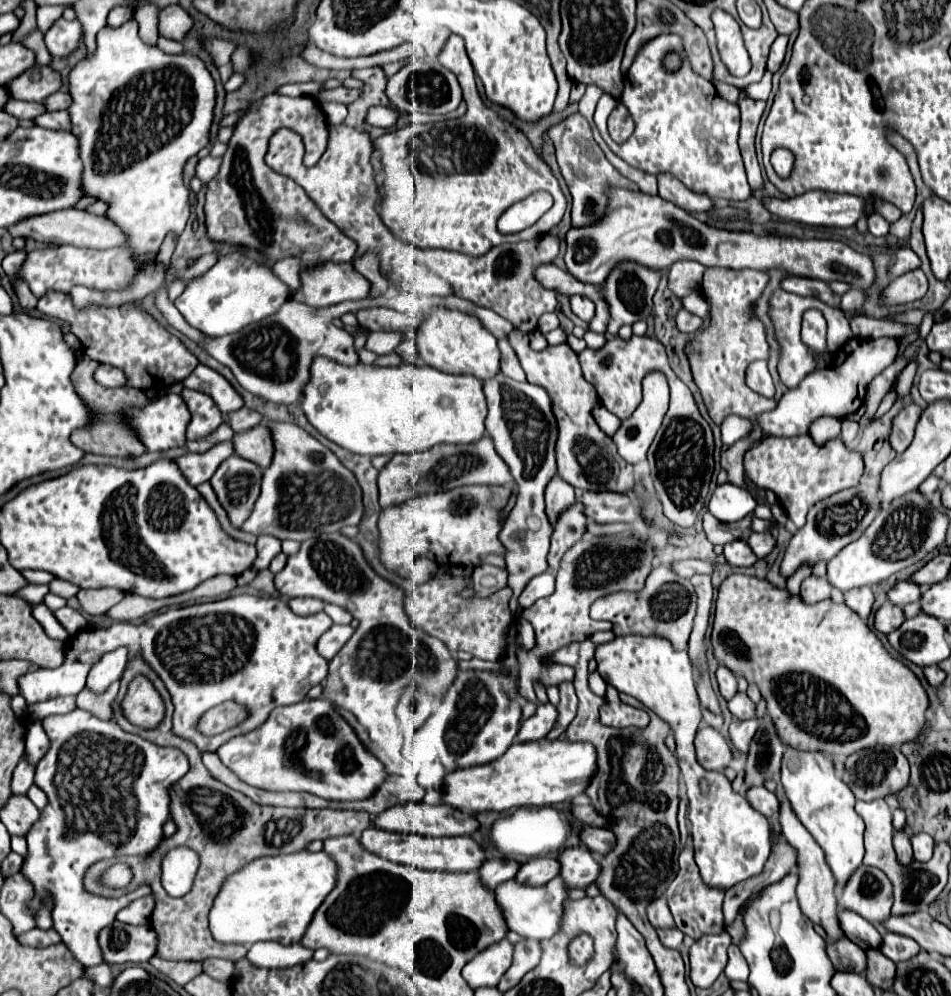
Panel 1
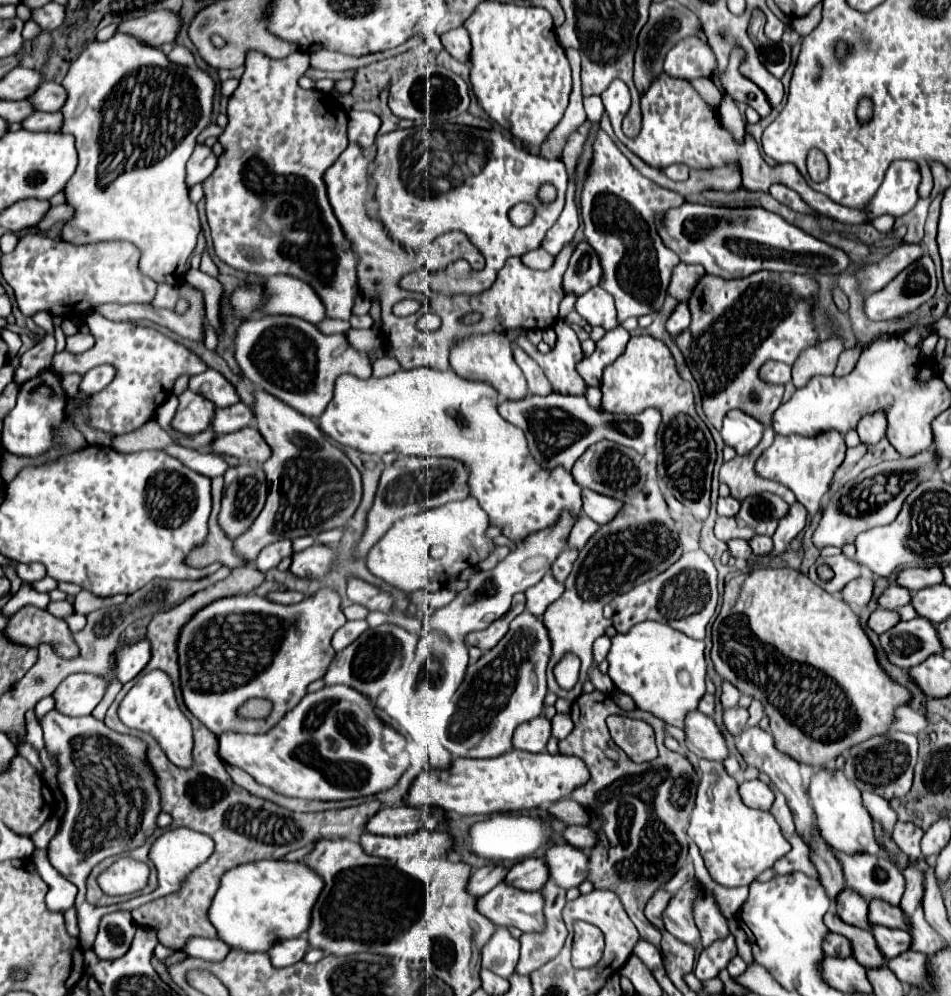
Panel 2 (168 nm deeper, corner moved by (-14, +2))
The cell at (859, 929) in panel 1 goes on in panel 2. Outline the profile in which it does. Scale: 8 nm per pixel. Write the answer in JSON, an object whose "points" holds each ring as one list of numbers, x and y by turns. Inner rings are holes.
{"points":[[845,887,835,897,835,903,837,903,837,915,843,921,847,921,849,925,861,927,861,929,871,929,871,923,867,917,867,901,859,897,859,893]]}

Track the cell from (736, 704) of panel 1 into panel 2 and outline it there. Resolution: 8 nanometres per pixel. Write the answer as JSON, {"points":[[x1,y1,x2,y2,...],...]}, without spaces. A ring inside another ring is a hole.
{"points":[[733,707,733,709,725,709,725,711,723,711,723,725,725,725,725,729,727,729,733,737,737,737,737,735,747,727,747,719,749,719,747,709]]}

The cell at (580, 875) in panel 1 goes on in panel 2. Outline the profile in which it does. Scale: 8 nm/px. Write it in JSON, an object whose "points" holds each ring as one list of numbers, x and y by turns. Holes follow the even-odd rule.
{"points":[[563,843,549,847,543,861,547,861,551,879,563,889,579,887,587,879,589,857,571,845]]}

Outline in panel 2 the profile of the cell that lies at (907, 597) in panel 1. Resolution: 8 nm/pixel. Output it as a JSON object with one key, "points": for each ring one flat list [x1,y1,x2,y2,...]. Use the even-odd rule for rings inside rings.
{"points":[[889,585,881,597,877,599,877,605,883,607,883,609,889,609,889,611,897,611,899,607,907,605,911,601,911,595,905,587,899,587,899,585]]}

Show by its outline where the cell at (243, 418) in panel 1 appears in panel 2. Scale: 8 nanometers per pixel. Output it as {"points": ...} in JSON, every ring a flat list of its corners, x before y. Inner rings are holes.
{"points":[[235,403,235,405,223,407,223,409,219,409,219,407,215,409,211,429,217,435,223,435,223,433,233,433,241,427,247,427,251,421,253,421,251,407,247,407,243,403]]}

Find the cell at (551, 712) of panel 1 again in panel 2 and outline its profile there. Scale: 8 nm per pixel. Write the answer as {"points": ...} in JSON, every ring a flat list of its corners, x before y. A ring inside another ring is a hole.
{"points":[[541,715,515,729,513,747,529,753,541,753,545,751,549,737,551,737,551,721,545,719,545,715]]}

